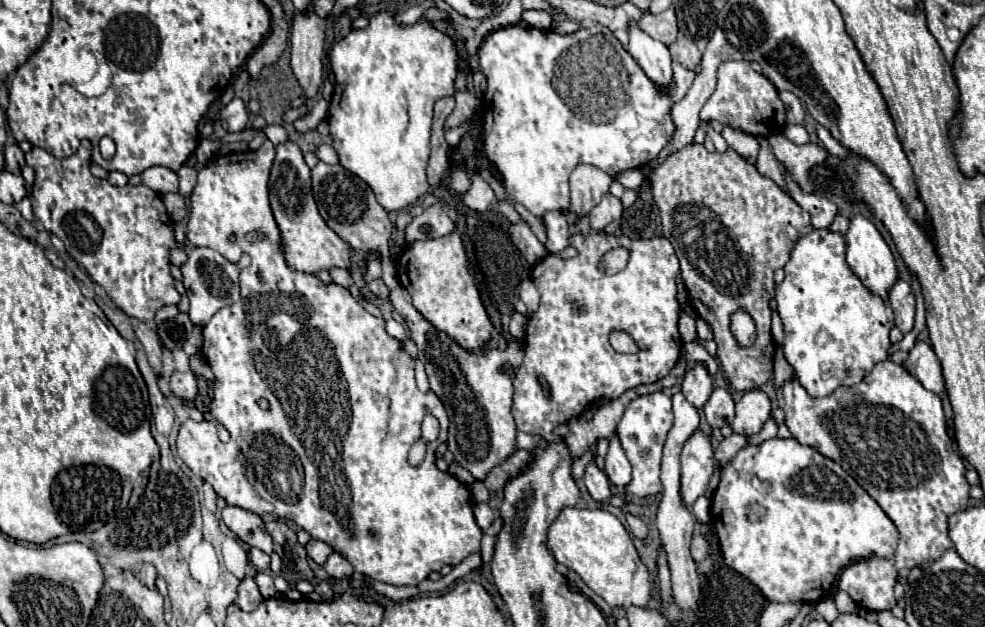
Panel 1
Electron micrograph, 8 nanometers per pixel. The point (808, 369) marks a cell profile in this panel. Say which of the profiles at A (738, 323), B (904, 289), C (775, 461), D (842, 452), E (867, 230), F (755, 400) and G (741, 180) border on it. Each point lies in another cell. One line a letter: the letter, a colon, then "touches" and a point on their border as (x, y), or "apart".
A: apart
B: touches (892, 311)
C: apart
D: touches (808, 392)
E: touches (857, 273)
F: apart
G: touches (791, 252)

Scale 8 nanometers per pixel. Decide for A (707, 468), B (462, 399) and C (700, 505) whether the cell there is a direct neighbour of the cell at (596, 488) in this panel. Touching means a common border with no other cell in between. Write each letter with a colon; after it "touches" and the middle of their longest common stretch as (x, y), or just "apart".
A: apart
B: apart
C: apart

